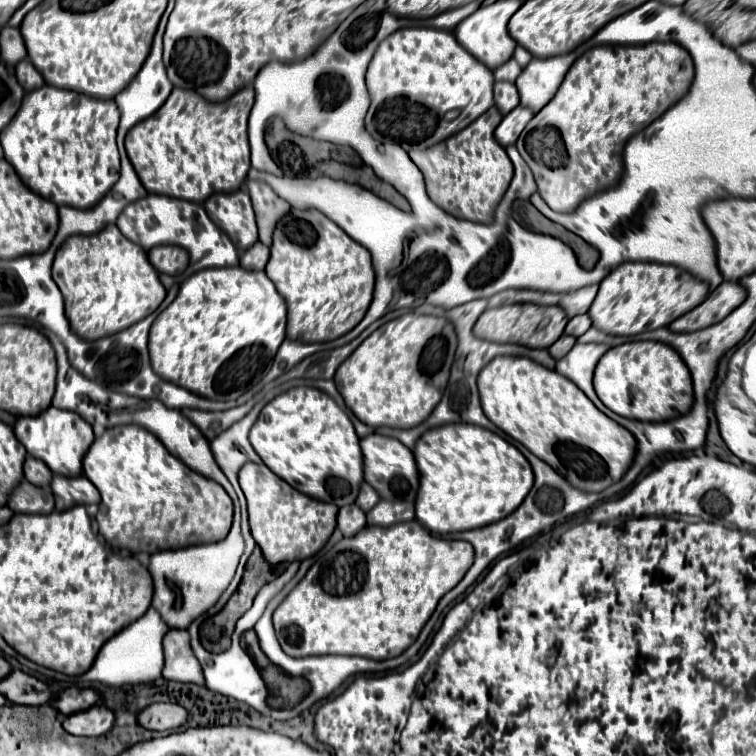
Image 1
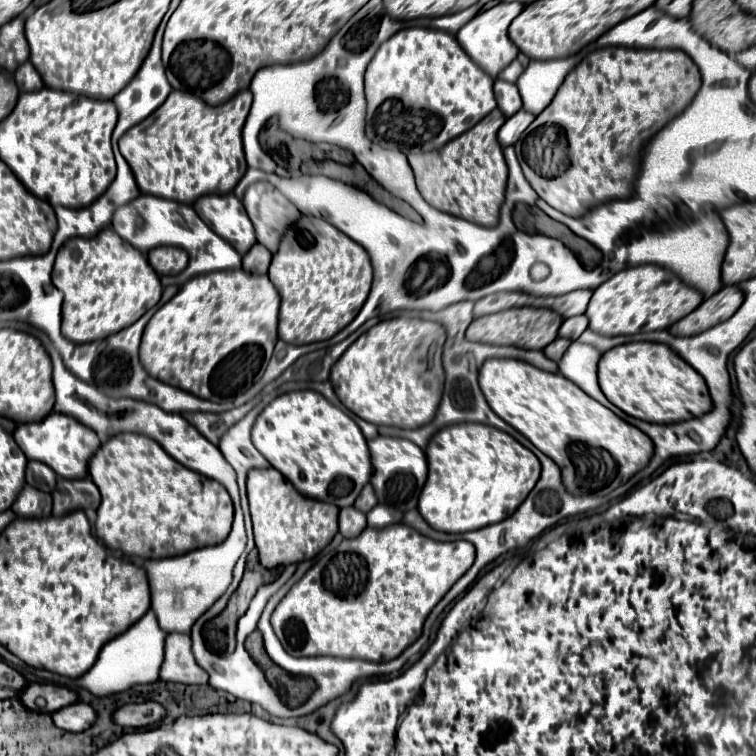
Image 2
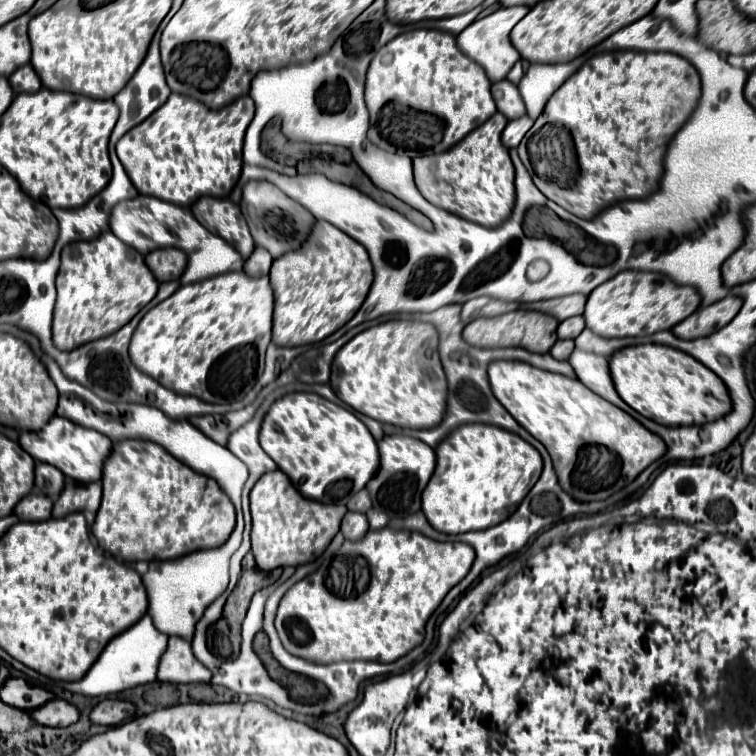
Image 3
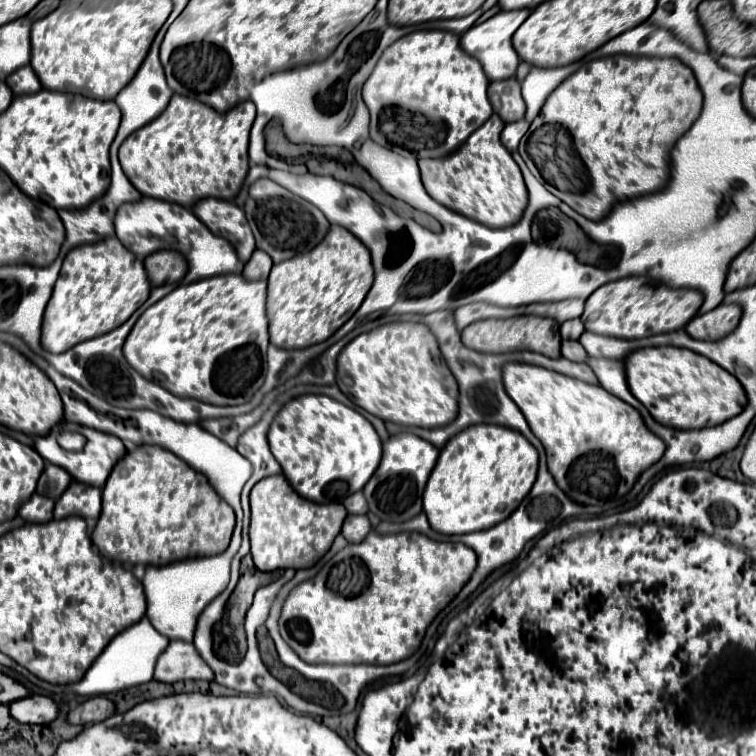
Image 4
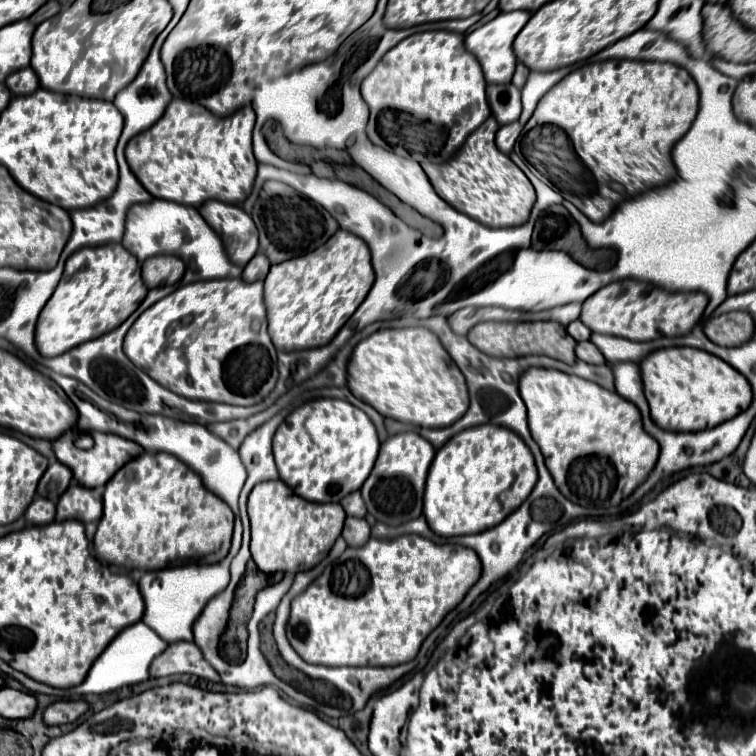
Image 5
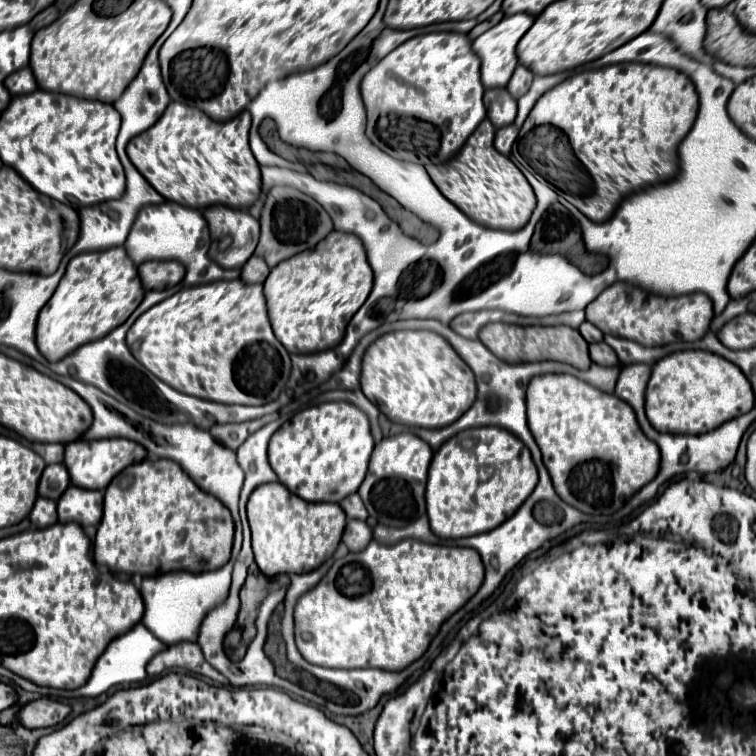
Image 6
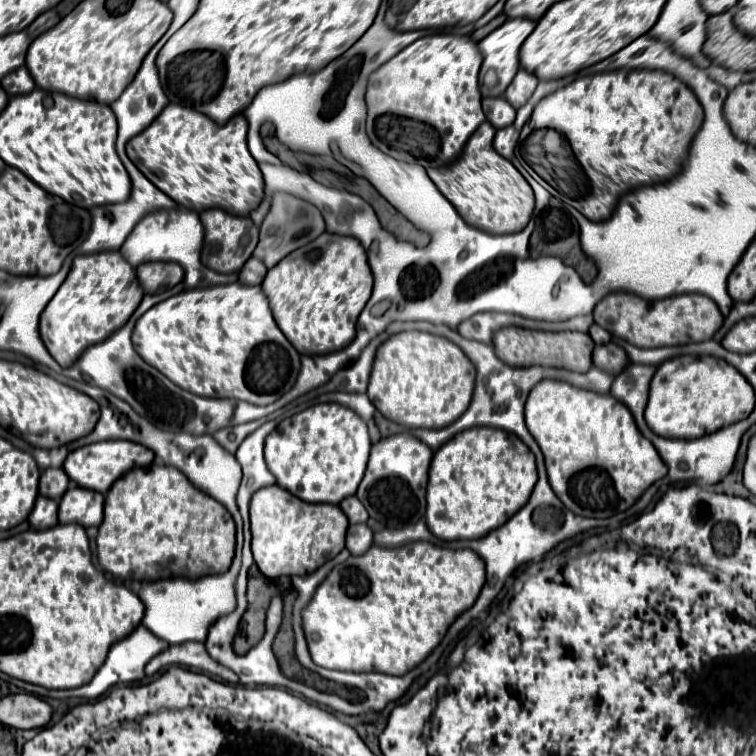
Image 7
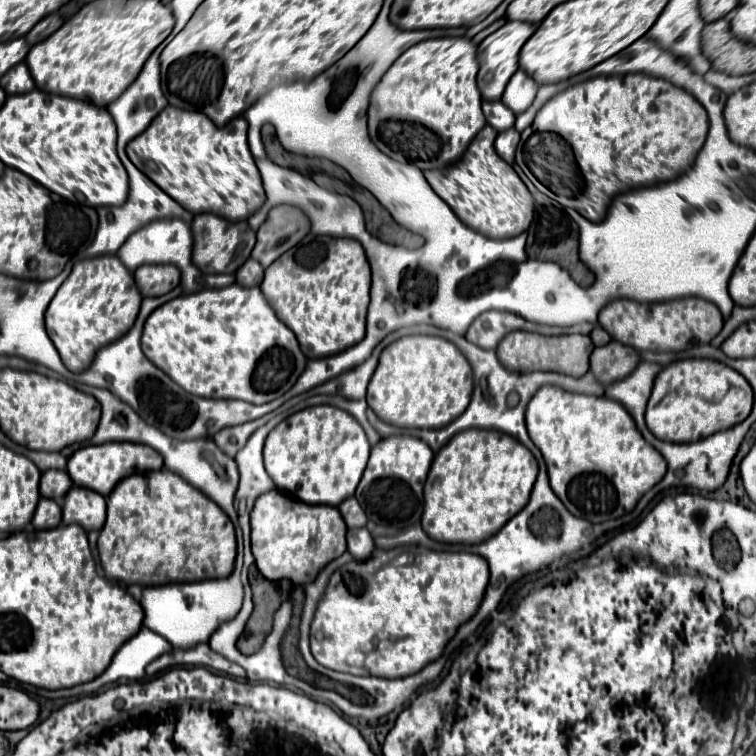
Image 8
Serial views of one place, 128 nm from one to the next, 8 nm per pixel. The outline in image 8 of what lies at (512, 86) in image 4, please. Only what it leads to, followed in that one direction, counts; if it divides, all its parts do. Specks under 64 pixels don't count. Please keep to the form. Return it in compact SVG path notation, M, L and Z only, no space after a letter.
M482 102L482 110L484 110L484 116L486 116L486 122L498 130L498 132L504 132L508 128L514 126L514 112L510 112L510 108L506 108L502 102Z

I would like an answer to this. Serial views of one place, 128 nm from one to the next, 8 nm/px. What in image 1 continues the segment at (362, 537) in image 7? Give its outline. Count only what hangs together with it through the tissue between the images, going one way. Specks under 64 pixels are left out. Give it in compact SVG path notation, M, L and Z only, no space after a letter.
M342 506L338 512L338 528L344 536L354 536L366 526L366 514L356 506Z

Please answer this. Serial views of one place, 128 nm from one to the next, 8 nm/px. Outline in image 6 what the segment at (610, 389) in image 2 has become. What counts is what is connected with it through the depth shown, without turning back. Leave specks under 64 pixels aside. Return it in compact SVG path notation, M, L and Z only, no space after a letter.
M704 350L674 352L652 366L646 390L646 416L658 432L704 434L752 408L754 392L748 378L738 366L718 354Z

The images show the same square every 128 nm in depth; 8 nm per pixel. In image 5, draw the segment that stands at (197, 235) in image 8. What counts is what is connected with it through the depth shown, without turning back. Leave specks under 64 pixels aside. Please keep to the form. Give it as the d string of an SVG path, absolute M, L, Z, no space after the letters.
M220 200L204 202L198 212L222 240L228 260L236 266L246 266L258 250L258 228L252 216L240 206L224 204Z

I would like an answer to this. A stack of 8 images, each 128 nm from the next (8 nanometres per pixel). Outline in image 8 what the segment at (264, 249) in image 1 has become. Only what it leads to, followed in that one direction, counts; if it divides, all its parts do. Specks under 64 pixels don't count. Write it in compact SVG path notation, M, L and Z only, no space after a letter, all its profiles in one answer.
M246 260L246 264L242 264L242 268L238 268L236 272L236 284L240 286L260 286L264 278L264 268L256 262L256 260Z

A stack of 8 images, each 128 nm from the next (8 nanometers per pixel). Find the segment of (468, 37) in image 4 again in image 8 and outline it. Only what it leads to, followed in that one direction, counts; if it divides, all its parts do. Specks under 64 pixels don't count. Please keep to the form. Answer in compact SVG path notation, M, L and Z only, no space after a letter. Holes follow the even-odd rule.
M506 22L500 30L496 30L486 40L482 40L482 44L478 46L478 62L480 62L478 86L480 86L480 94L484 100L500 100L508 80L518 70L518 52L524 46L524 42L536 32L536 28L538 26L530 22ZM486 74L490 74L492 78L486 80Z

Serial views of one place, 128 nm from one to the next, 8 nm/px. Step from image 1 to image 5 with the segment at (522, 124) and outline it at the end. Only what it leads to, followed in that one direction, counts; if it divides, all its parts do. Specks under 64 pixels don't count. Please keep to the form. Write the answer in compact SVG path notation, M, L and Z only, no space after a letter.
M512 122L508 126L500 126L500 130L496 132L496 146L500 148L500 152L508 154L516 142L516 138L520 136L522 126L518 122Z

